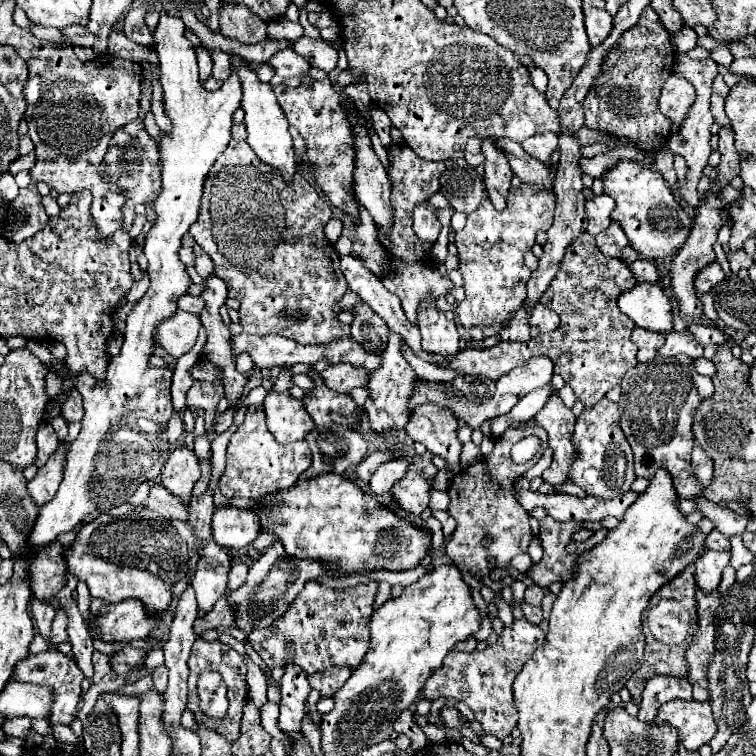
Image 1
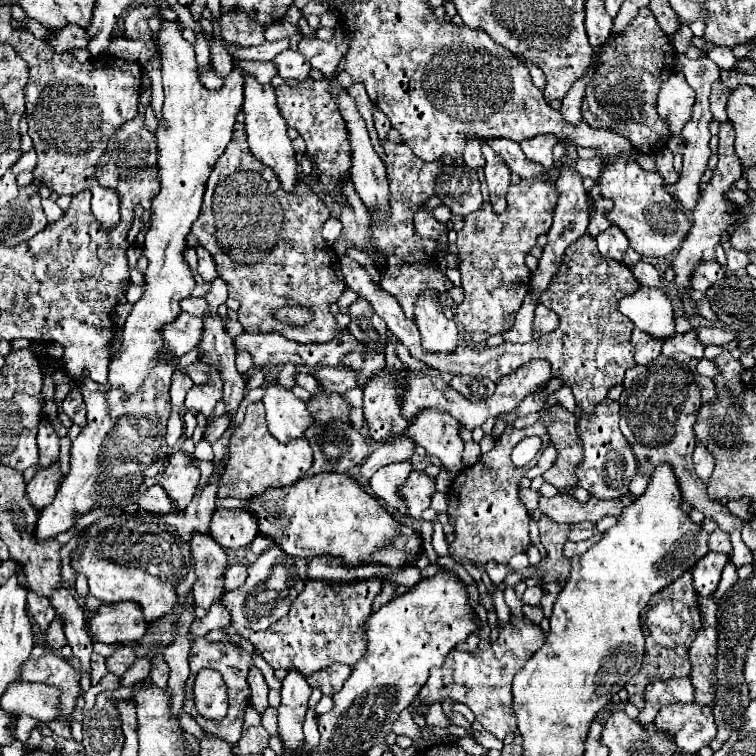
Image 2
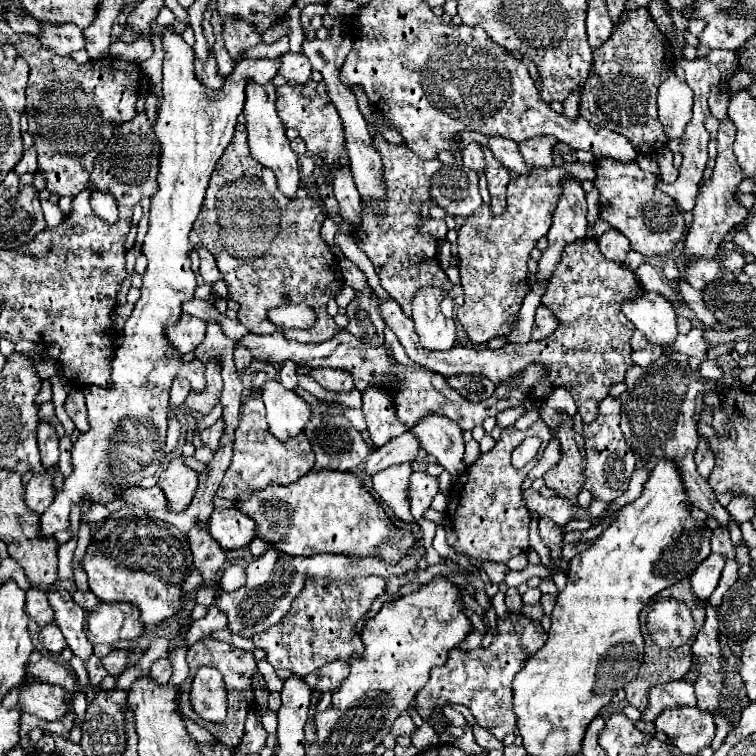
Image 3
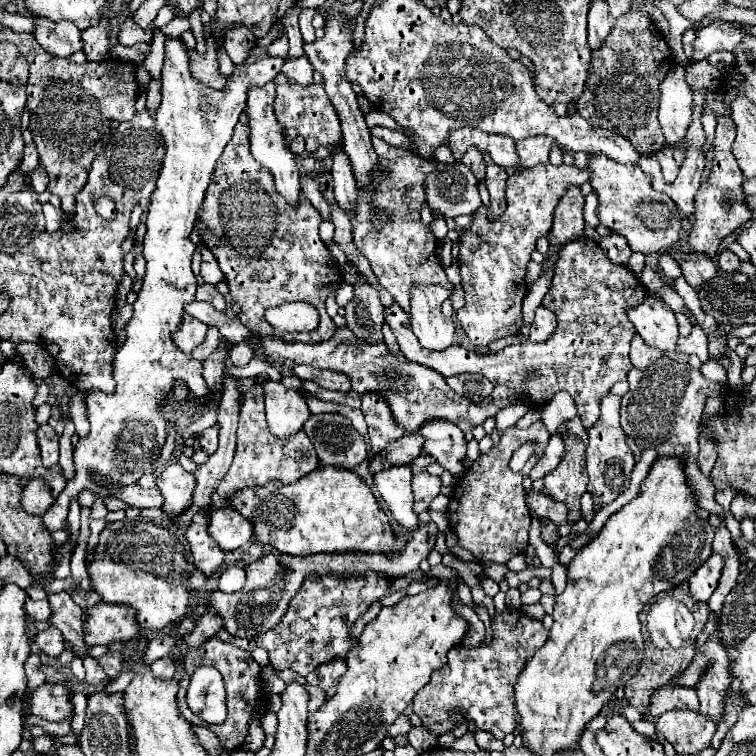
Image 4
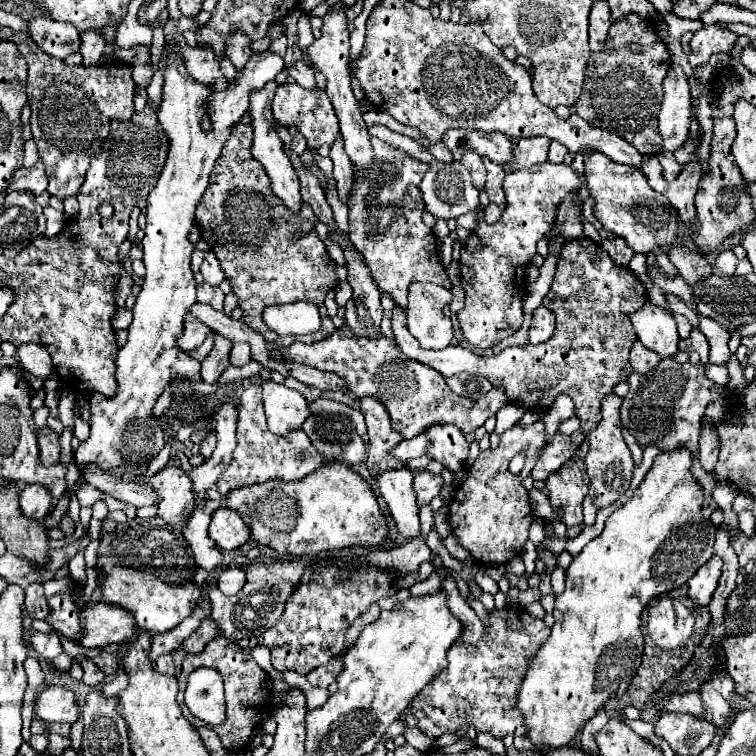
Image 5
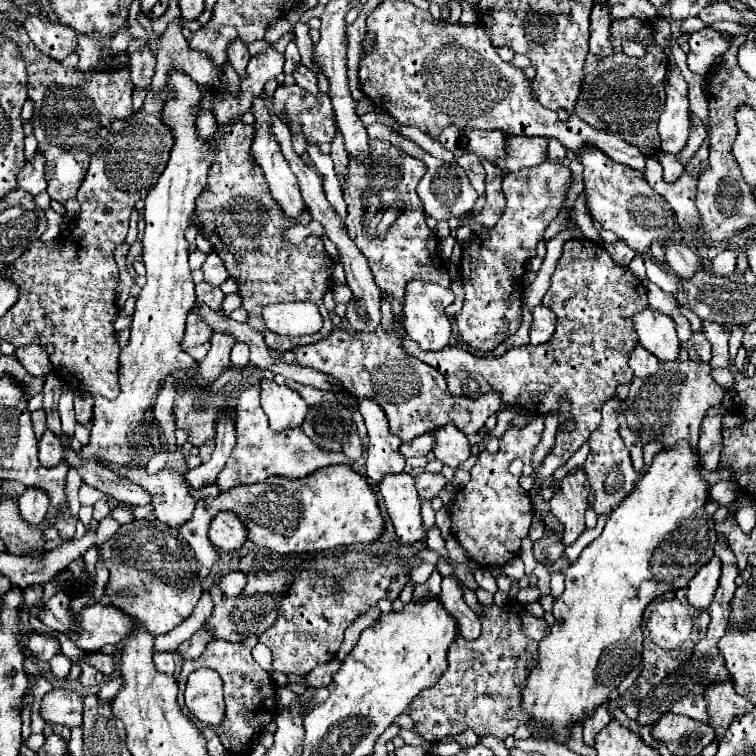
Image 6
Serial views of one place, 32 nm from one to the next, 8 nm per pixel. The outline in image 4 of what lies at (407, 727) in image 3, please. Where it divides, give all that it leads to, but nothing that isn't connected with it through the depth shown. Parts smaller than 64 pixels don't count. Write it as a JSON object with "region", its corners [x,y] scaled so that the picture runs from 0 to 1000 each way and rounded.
{"region":[[[530,944],[526,951],[521,954],[519,960],[513,964],[512,974],[526,974],[526,972],[538,972],[544,964],[544,958],[540,952],[540,948],[536,944]]]}

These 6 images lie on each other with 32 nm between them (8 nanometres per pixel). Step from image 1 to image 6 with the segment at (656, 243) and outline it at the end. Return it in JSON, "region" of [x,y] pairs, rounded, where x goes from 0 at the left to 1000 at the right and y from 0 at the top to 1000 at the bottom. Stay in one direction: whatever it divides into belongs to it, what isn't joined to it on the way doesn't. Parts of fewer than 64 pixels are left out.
{"region":[[[770,196],[767,212],[772,220],[772,254],[780,283],[799,304],[810,304],[844,336],[857,336],[865,317],[881,323],[892,312],[894,286],[889,275],[884,275],[884,267],[857,246],[847,228],[812,214],[788,196]]]}

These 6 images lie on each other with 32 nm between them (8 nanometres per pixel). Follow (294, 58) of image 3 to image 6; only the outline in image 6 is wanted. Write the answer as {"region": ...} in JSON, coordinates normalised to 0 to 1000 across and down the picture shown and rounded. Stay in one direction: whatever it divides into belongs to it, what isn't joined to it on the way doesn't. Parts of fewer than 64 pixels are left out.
{"region":[[[394,85],[394,87],[392,87],[392,93],[386,95],[386,103],[394,108],[397,116],[402,116],[402,119],[407,119],[407,122],[413,122],[413,124],[421,124],[421,122],[423,122],[423,119],[421,119],[421,111],[418,111],[415,95],[413,95],[410,90],[405,90],[402,85]]]}

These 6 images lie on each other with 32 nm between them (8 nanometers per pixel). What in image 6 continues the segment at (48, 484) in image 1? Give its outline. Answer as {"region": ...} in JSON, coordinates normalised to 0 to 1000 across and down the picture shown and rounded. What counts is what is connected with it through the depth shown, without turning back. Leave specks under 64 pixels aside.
{"region":[[[34,646],[24,659],[24,672],[32,688],[40,693],[53,693],[63,677],[63,656],[53,646]]]}

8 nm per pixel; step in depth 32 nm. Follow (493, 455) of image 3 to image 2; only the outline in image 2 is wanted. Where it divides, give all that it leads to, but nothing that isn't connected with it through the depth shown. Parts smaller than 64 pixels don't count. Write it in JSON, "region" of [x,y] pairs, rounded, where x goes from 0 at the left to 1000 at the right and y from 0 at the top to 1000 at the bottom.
{"region":[[[714,558],[693,569],[669,563],[664,577],[656,582],[656,590],[646,601],[638,601],[627,616],[614,619],[601,632],[593,653],[595,659],[593,683],[601,685],[603,690],[603,712],[593,722],[595,735],[601,741],[619,741],[622,746],[635,746],[635,749],[643,749],[643,743],[648,741],[659,746],[672,746],[680,733],[696,730],[701,720],[701,706],[698,706],[701,683],[685,659],[685,638],[694,631],[704,616],[709,615],[712,606],[706,606],[690,619],[680,616],[675,608],[677,590],[696,577],[714,577],[720,593],[728,587],[728,577],[720,561]]]}

